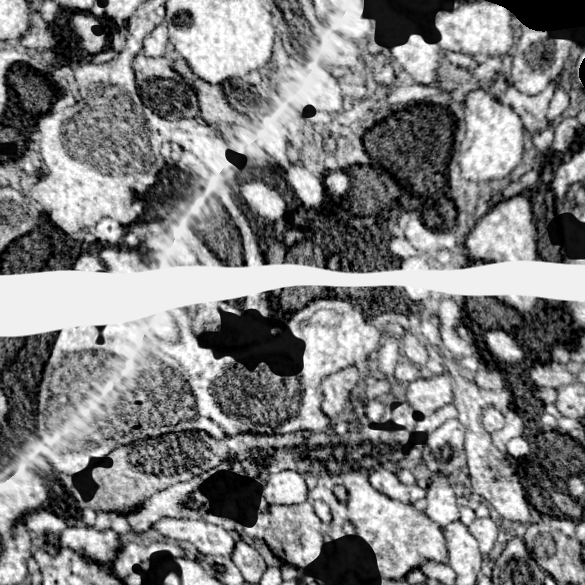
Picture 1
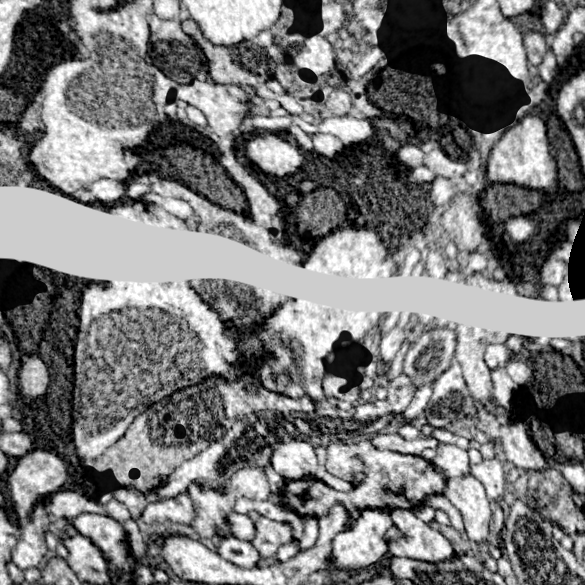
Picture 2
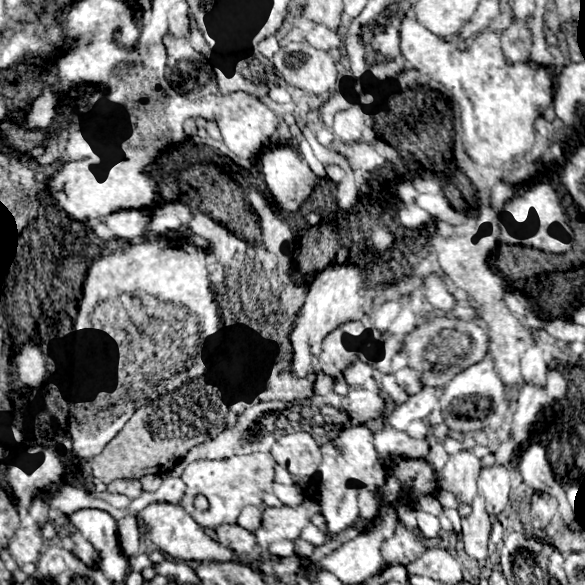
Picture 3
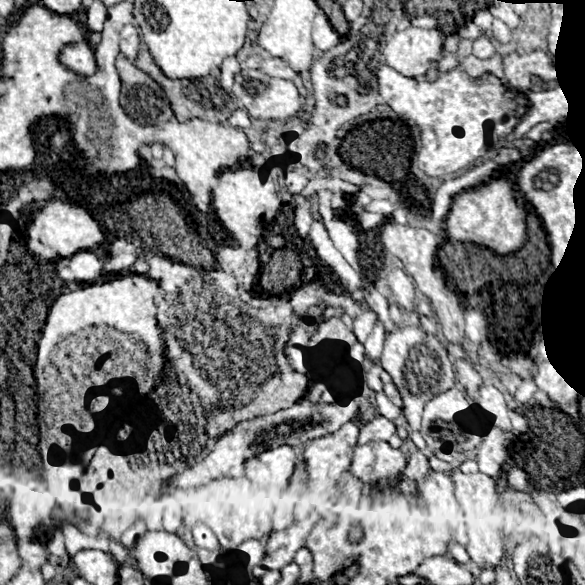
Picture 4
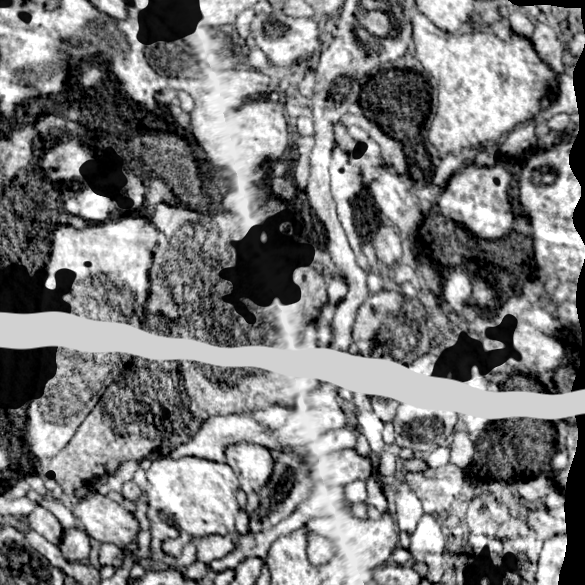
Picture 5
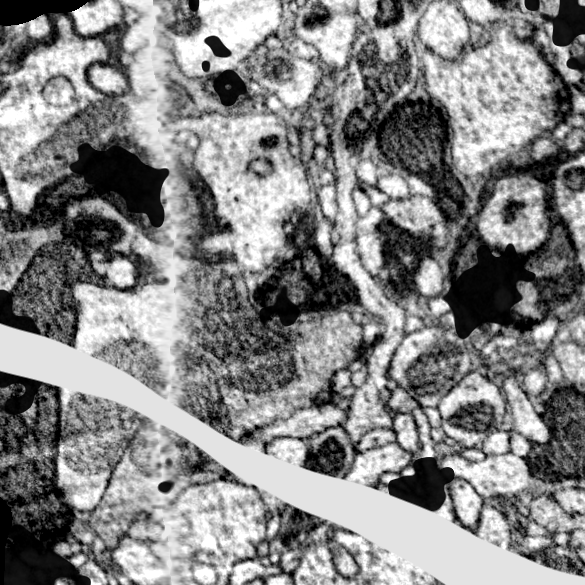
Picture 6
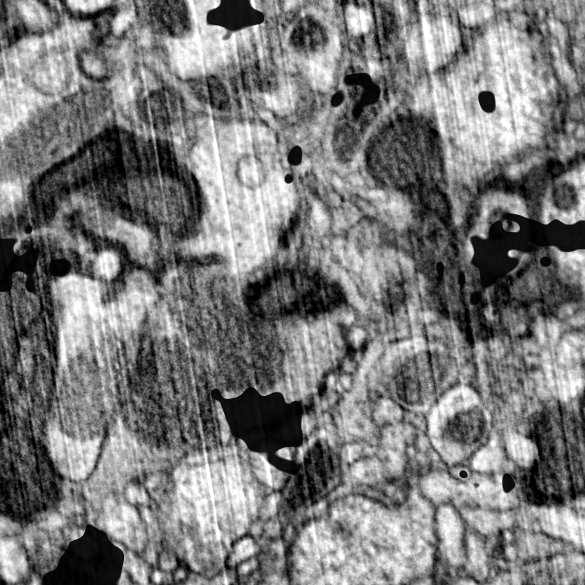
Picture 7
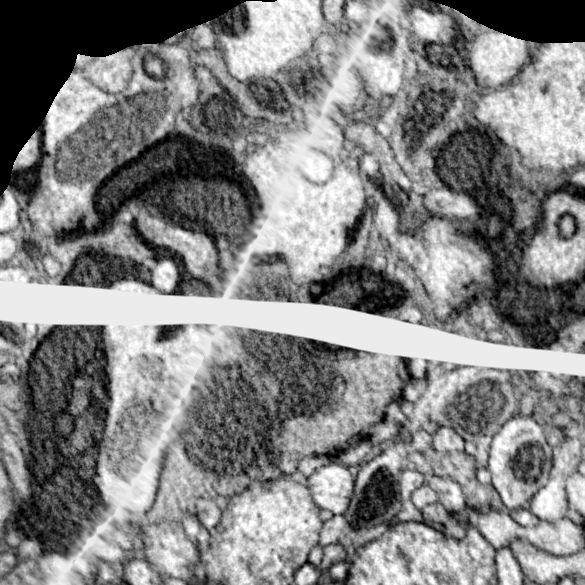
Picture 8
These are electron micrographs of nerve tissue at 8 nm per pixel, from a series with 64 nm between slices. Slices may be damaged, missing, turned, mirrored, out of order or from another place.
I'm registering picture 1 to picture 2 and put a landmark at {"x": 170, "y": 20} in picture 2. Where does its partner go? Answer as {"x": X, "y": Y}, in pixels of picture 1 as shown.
{"x": 155, "y": 60}

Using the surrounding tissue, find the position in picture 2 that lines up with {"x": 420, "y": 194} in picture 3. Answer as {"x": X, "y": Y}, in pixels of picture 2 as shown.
{"x": 417, "y": 152}

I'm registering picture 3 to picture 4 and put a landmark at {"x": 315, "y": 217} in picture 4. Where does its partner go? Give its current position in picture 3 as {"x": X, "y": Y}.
{"x": 353, "y": 202}

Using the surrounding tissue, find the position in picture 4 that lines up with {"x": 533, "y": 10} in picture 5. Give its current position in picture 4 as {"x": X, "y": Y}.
{"x": 494, "y": 36}

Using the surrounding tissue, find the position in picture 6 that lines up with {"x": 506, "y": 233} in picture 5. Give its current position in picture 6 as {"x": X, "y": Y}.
{"x": 549, "y": 239}

